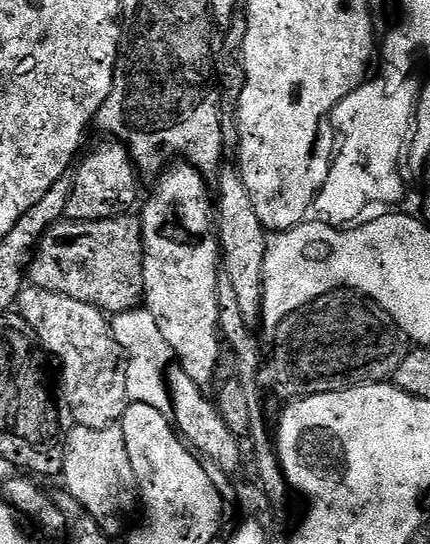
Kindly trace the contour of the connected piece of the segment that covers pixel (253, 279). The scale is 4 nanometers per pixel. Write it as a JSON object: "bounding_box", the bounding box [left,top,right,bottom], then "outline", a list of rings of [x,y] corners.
{"bounding_box":[217,168,269,327],"outline":[[[224,168],[219,177],[217,217],[223,269],[225,277],[231,280],[233,289],[236,290],[241,317],[244,318],[247,326],[253,327],[262,320],[264,263],[269,235],[257,216],[253,199],[249,196],[248,187],[244,185],[242,174],[236,168],[227,170]]]}

